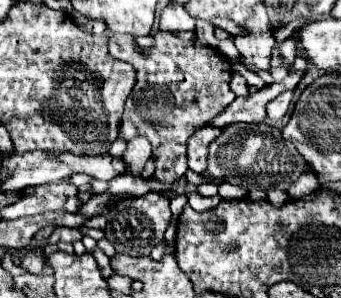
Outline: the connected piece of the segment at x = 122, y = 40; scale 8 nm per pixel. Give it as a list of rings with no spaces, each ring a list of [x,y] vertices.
[[[157,33],[155,35],[155,47],[147,49],[149,55],[141,55],[135,51],[135,39],[131,35],[111,35],[111,45],[109,53],[121,61],[131,63],[137,69],[137,83],[135,89],[131,91],[131,97],[127,99],[123,119],[121,119],[121,131],[119,137],[125,141],[143,135],[151,141],[153,145],[153,155],[157,161],[157,171],[155,179],[161,183],[175,183],[179,177],[185,175],[187,167],[187,139],[195,133],[195,129],[201,129],[209,125],[213,117],[217,117],[227,105],[233,103],[235,93],[229,89],[231,81],[231,61],[225,59],[225,55],[213,47],[199,45],[197,39],[183,41],[175,37],[173,33]]]

